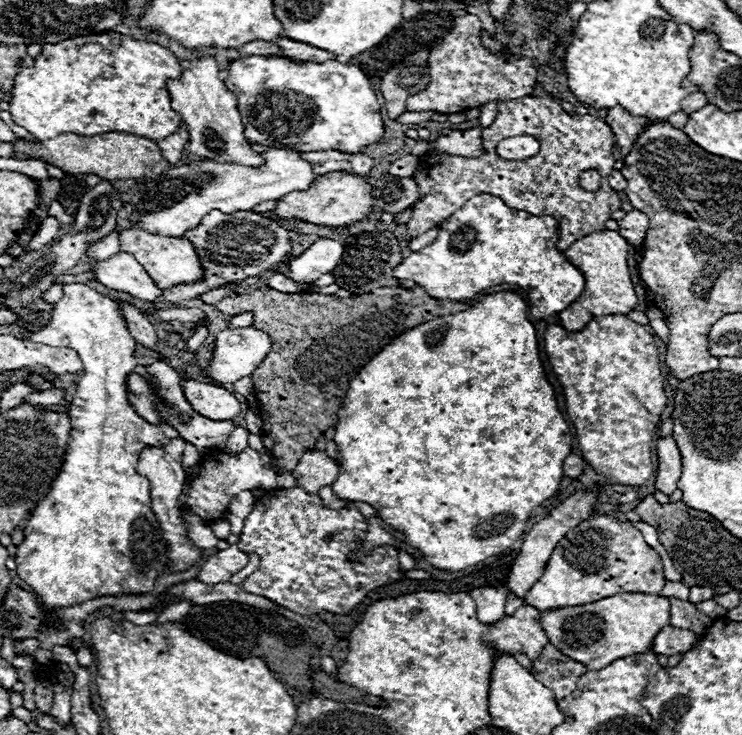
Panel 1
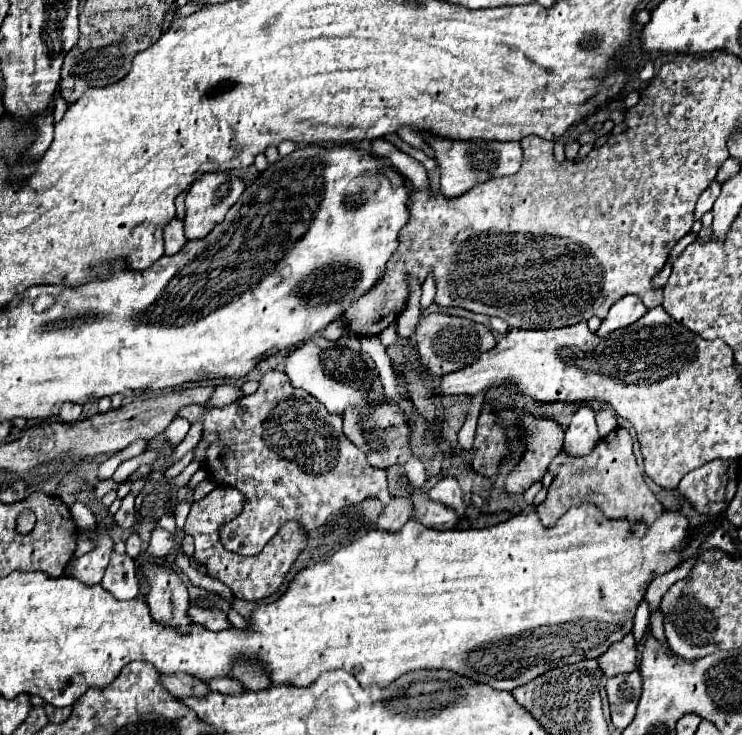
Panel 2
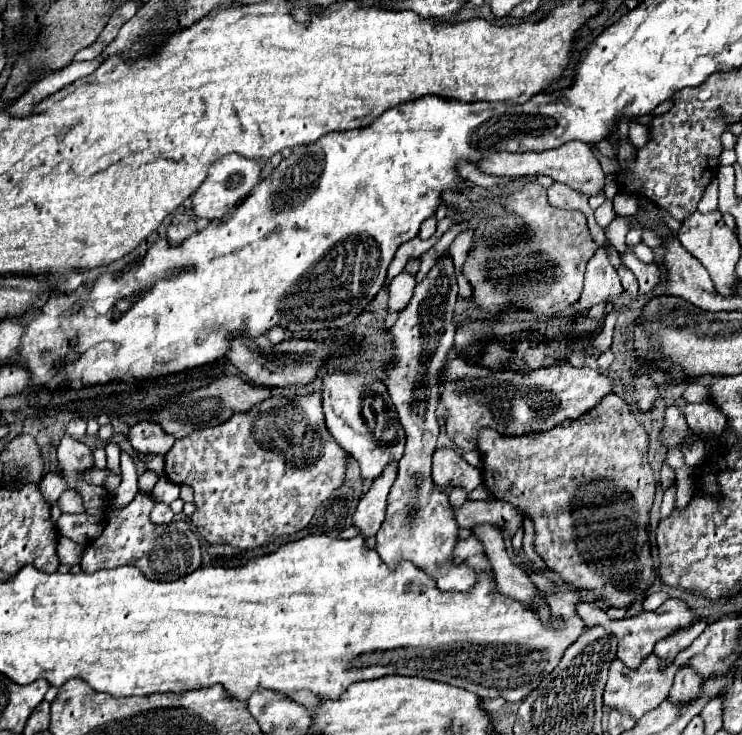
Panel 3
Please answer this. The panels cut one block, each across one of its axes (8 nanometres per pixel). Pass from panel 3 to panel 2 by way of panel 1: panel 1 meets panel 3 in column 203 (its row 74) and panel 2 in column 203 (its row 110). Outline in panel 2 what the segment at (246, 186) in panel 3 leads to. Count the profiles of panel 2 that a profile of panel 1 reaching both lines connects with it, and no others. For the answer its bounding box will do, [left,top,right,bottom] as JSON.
[184,174,246,240]

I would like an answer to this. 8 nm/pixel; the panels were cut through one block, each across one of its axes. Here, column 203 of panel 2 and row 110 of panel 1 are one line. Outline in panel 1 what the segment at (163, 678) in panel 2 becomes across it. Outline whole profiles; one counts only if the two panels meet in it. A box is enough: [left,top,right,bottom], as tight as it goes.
[682,92,708,114]

